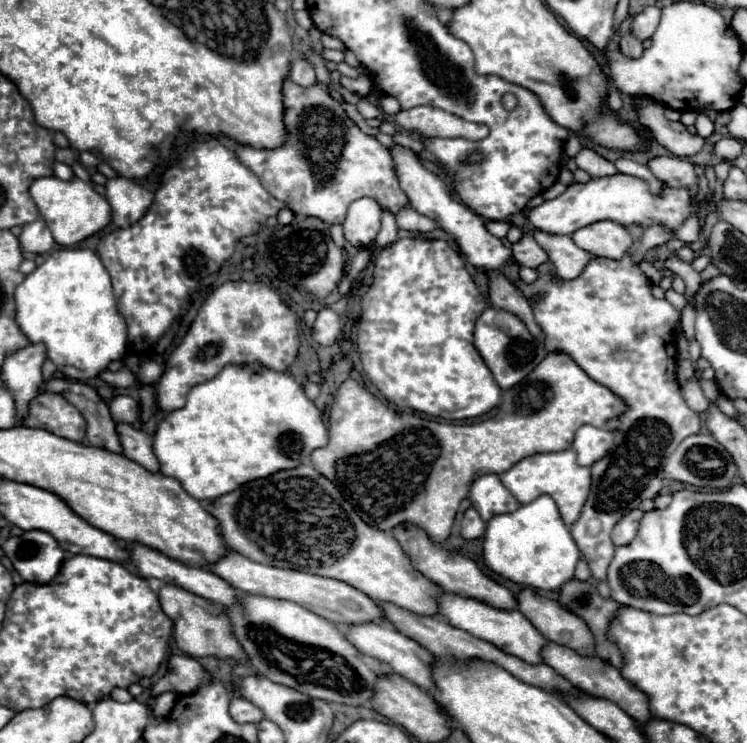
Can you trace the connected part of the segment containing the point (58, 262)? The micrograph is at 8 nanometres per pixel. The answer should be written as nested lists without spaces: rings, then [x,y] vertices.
[[[64,248],[54,252],[42,266],[38,266],[26,280],[16,288],[16,322],[20,332],[30,342],[44,342],[48,360],[52,360],[66,378],[70,380],[90,380],[100,376],[114,358],[124,358],[128,324],[116,306],[112,294],[110,276],[100,262],[100,258],[88,248]]]

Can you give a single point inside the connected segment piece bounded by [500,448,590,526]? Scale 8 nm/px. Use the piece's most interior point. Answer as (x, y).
(557, 474)

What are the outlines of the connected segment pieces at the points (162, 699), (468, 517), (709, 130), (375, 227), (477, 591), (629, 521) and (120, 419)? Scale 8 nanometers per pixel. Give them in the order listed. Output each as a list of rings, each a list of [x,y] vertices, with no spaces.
[[[164,692],[164,694],[160,694],[160,696],[156,698],[156,706],[154,706],[152,714],[154,714],[156,718],[166,718],[166,716],[172,712],[172,706],[176,704],[176,698],[178,698],[176,692]]]
[[[468,508],[462,518],[460,536],[466,540],[474,540],[474,538],[482,538],[484,530],[486,530],[486,522],[478,516],[478,512],[474,508]]]
[[[698,114],[698,118],[696,118],[696,132],[702,138],[710,138],[716,132],[716,124],[706,114]]]
[[[360,198],[350,204],[348,216],[342,222],[344,238],[352,246],[370,246],[380,230],[382,208],[374,198]]]
[[[406,524],[406,526],[394,528],[394,534],[396,534],[396,540],[402,544],[404,552],[410,556],[412,566],[420,570],[424,576],[428,576],[430,580],[434,580],[444,590],[452,590],[454,594],[468,594],[468,598],[484,598],[484,602],[492,602],[492,606],[500,606],[500,610],[516,610],[516,596],[508,588],[496,584],[486,574],[482,574],[476,562],[464,558],[458,552],[450,552],[434,544],[422,528]]]
[[[636,508],[636,510],[628,512],[628,514],[614,526],[614,530],[612,530],[612,542],[614,542],[616,546],[622,546],[622,544],[632,542],[632,538],[636,536],[638,522],[640,522],[642,514],[644,514],[644,512]]]
[[[116,396],[110,402],[110,412],[116,424],[134,424],[140,418],[140,404],[130,396]]]

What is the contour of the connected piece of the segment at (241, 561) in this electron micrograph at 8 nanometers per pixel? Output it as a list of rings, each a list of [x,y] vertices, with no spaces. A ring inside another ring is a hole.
[[[228,552],[220,562],[210,566],[214,574],[230,582],[234,588],[246,592],[246,594],[256,594],[264,598],[280,598],[280,600],[290,600],[306,610],[342,626],[352,626],[356,622],[380,622],[380,610],[376,610],[376,602],[366,596],[364,592],[356,590],[354,586],[348,586],[346,582],[334,580],[334,578],[322,578],[298,570],[284,570],[284,568],[274,568],[274,566],[264,566],[258,562],[252,562],[244,558],[238,552]]]

